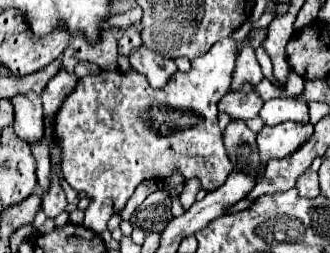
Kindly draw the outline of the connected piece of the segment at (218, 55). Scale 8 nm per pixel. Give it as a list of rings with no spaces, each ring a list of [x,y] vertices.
[[[233,37],[217,41],[209,53],[193,59],[189,73],[179,71],[177,77],[173,77],[173,85],[167,85],[161,91],[153,89],[137,71],[101,71],[99,75],[89,75],[77,81],[75,89],[55,115],[55,139],[63,149],[63,175],[67,183],[77,191],[85,191],[87,197],[93,199],[85,211],[83,225],[87,229],[93,229],[95,233],[105,231],[109,217],[125,207],[141,181],[165,179],[173,169],[179,169],[185,179],[199,177],[205,191],[213,191],[225,183],[233,165],[221,141],[223,135],[217,125],[217,101],[233,83],[235,63],[239,57],[237,45],[239,43]]]

